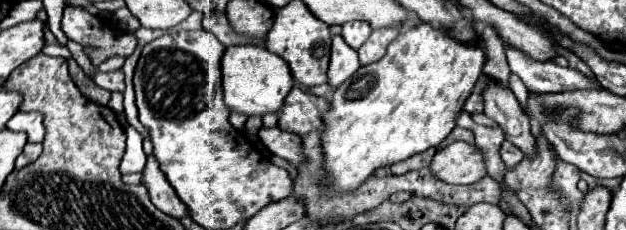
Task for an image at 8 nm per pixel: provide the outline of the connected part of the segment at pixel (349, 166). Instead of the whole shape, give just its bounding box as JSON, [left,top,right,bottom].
[321,22,485,190]

